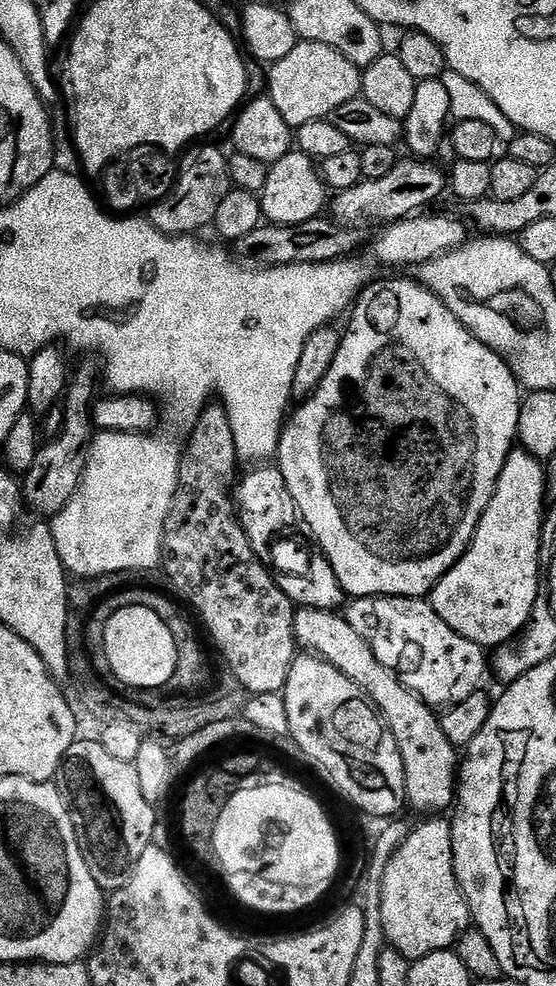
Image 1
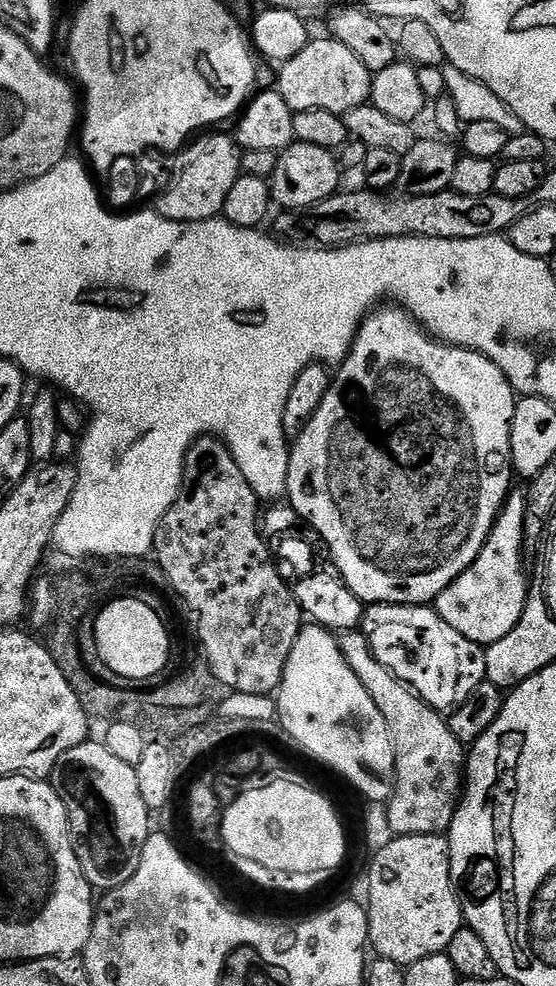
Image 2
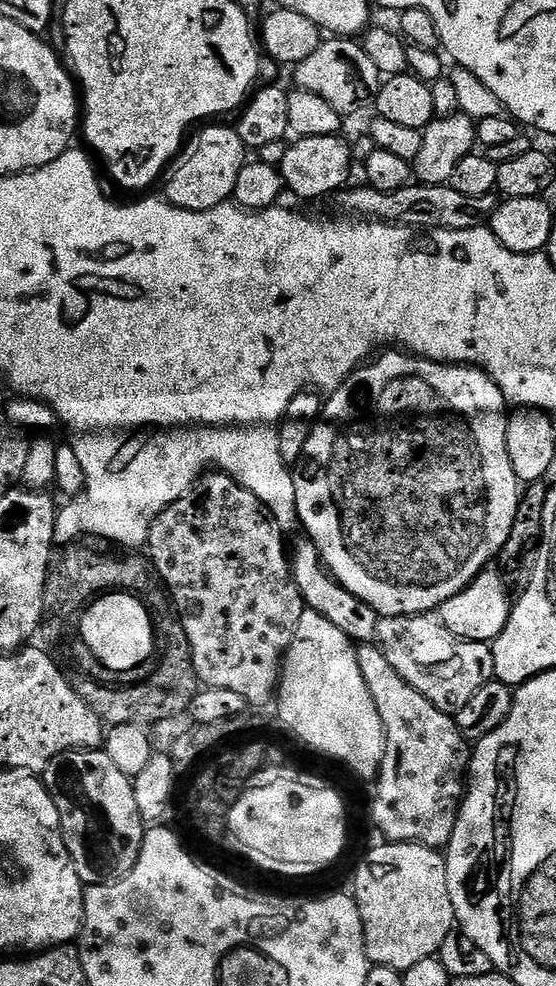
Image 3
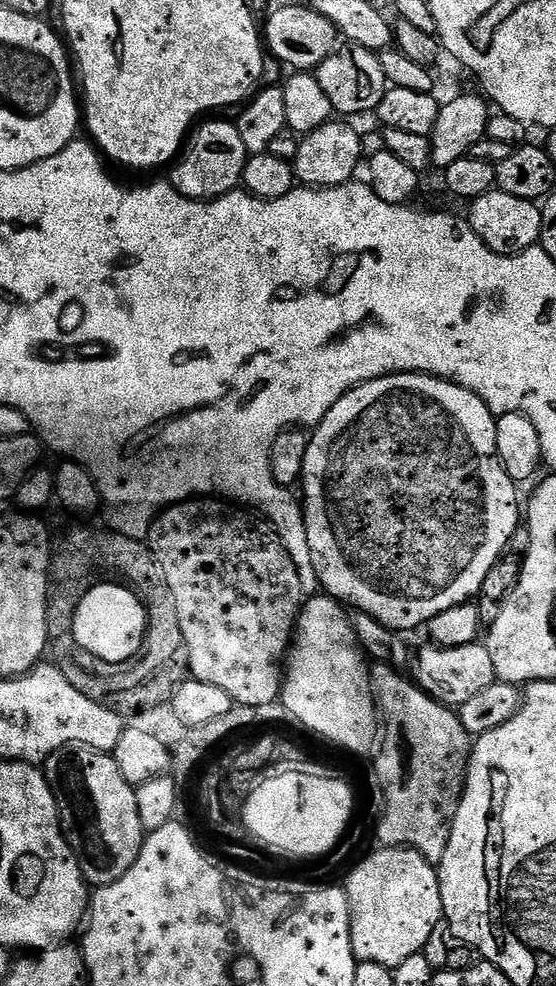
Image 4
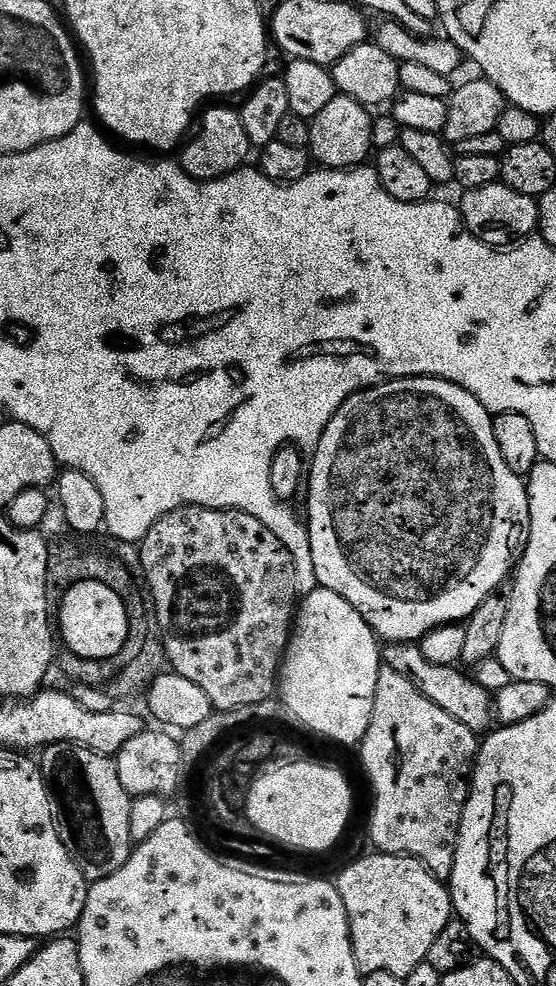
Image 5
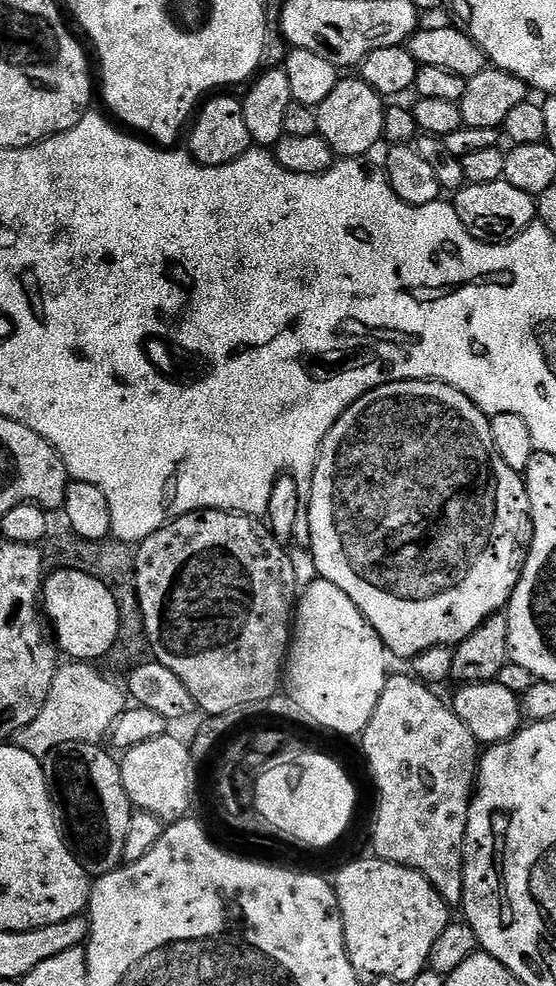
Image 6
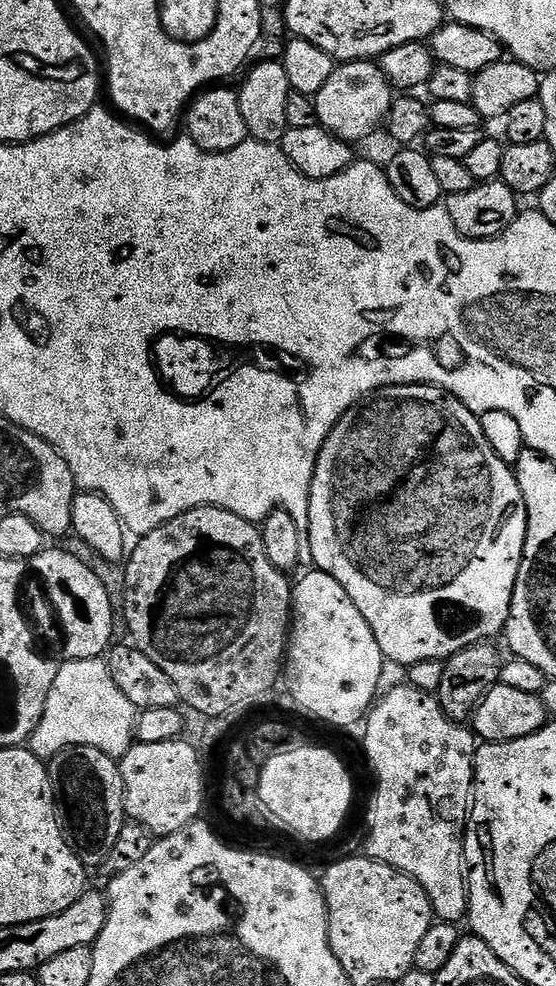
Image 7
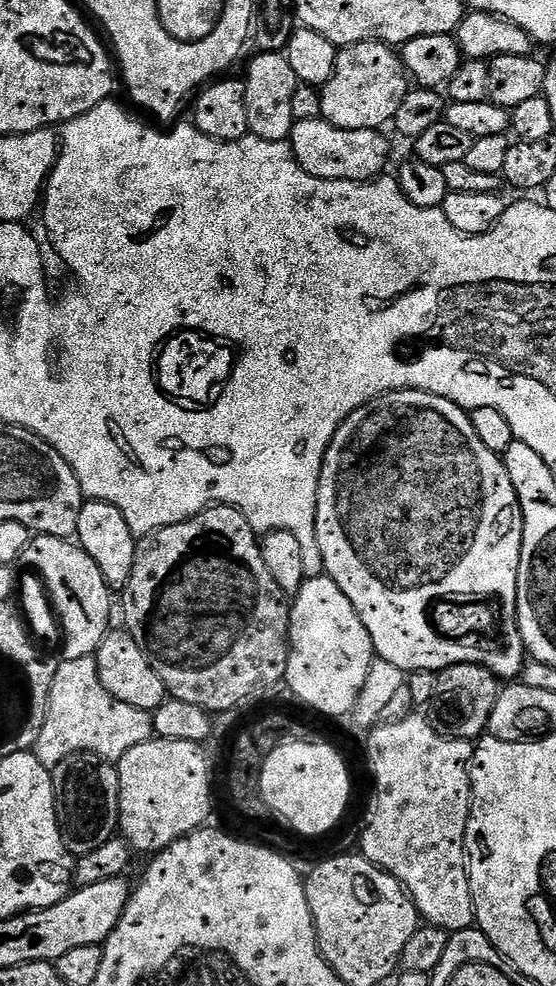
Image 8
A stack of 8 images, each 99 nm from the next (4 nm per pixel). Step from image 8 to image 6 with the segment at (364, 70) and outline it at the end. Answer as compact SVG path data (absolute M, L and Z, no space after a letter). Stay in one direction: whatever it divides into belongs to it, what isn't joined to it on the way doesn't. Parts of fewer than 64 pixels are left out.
M341 78L334 90L330 90L330 98L315 109L316 131L337 157L364 158L376 143L381 143L385 107L385 97L379 96L365 80Z

